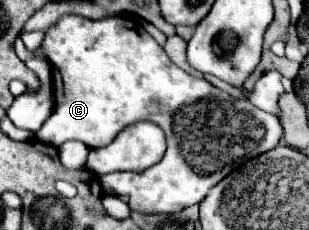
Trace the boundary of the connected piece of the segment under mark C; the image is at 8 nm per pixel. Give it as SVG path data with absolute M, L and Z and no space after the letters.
M64 16L60 18L44 36L44 42L42 42L42 50L46 52L48 56L48 62L52 64L52 74L54 74L54 92L56 92L56 110L54 114L44 122L44 126L36 132L36 138L40 142L46 142L46 144L52 144L52 146L60 146L68 140L78 140L78 142L84 142L90 149L96 149L104 146L108 146L116 134L134 124L134 122L140 122L140 120L150 120L150 122L156 122L164 132L166 132L166 142L168 142L168 148L166 148L166 154L164 158L150 166L148 170L144 172L110 172L110 174L102 174L98 180L102 184L104 190L112 190L116 196L130 196L130 208L136 210L136 212L142 212L142 214L176 214L178 210L184 210L192 204L198 204L202 202L202 198L206 198L208 190L212 186L216 186L222 178L226 178L232 170L236 170L238 166L242 166L242 162L248 162L250 158L274 148L280 144L280 136L282 136L282 124L280 124L280 118L274 116L274 114L268 114L260 108L256 108L246 96L244 98L232 98L228 92L212 86L208 80L204 78L196 78L196 76L190 76L188 72L184 72L182 68L178 68L168 56L166 52L158 46L158 42L144 30L142 26L142 20L136 20L136 18L122 18L122 16L110 16L110 18L100 18L100 20L88 20L88 18L82 18L82 16Z

